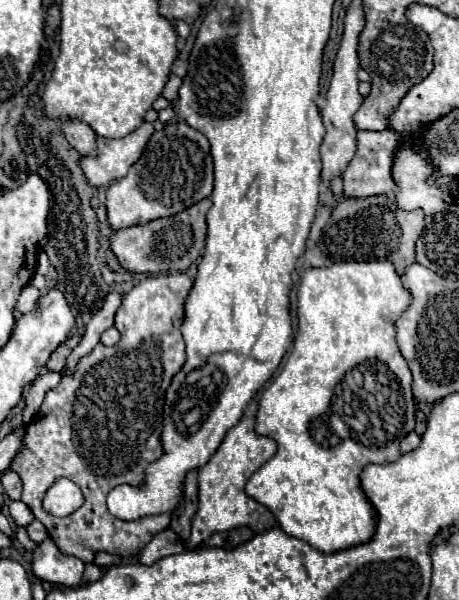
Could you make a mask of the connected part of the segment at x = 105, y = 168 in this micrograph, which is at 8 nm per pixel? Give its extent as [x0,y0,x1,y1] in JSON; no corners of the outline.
[79,122,153,188]

